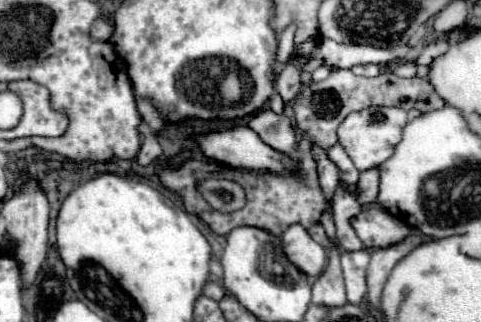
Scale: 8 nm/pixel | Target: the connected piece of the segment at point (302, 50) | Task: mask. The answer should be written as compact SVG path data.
M316 37L316 39L306 39L304 43L300 43L300 47L294 47L290 59L294 61L296 55L308 55L308 57L310 57L316 49L318 49L318 37Z

